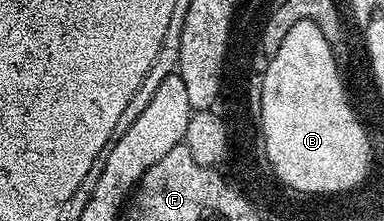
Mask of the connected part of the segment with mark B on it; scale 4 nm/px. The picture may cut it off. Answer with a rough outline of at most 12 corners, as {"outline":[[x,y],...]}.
{"outline":[[315,21],[267,65],[277,171],[309,191],[365,175],[365,135]]}

